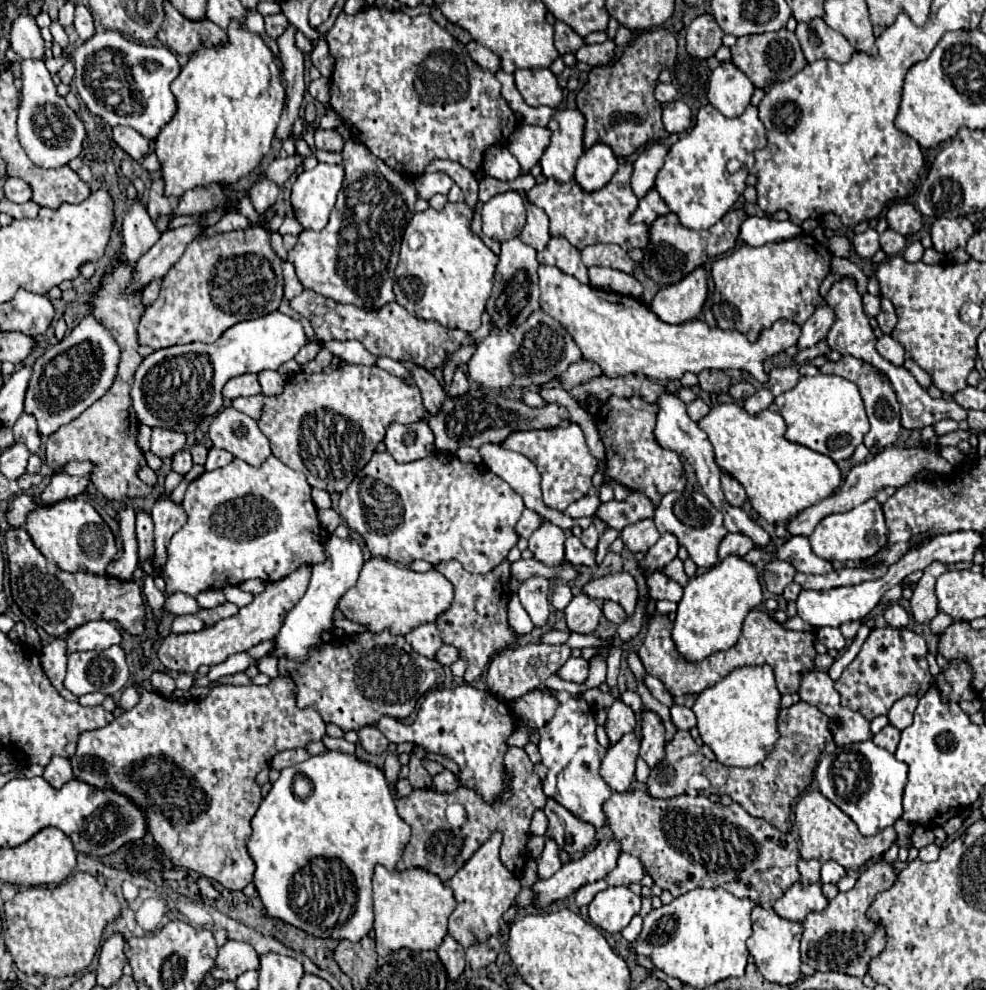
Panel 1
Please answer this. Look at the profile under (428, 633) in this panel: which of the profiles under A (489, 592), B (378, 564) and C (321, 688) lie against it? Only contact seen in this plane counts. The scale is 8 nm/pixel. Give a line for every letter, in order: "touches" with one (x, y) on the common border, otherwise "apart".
A: touches (439, 632)
B: touches (418, 626)
C: touches (415, 650)

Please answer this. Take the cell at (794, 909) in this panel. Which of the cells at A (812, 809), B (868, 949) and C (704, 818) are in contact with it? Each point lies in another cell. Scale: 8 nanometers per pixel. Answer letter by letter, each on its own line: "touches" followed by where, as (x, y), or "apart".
A: apart
B: touches (816, 911)
C: touches (785, 892)

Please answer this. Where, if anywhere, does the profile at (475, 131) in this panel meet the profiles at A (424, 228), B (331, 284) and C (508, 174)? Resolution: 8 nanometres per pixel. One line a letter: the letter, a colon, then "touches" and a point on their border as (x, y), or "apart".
A: apart
B: touches (381, 158)
C: touches (485, 151)

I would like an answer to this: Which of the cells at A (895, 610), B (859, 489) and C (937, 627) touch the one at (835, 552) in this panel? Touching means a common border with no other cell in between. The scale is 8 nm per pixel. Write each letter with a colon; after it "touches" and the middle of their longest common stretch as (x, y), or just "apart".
A: apart
B: touches (839, 512)
C: apart

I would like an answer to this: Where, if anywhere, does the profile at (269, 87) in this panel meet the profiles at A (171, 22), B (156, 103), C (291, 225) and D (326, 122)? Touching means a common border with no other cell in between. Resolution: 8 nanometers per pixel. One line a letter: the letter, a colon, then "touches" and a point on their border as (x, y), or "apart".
A: touches (212, 46)
B: touches (175, 103)
C: apart
D: apart

